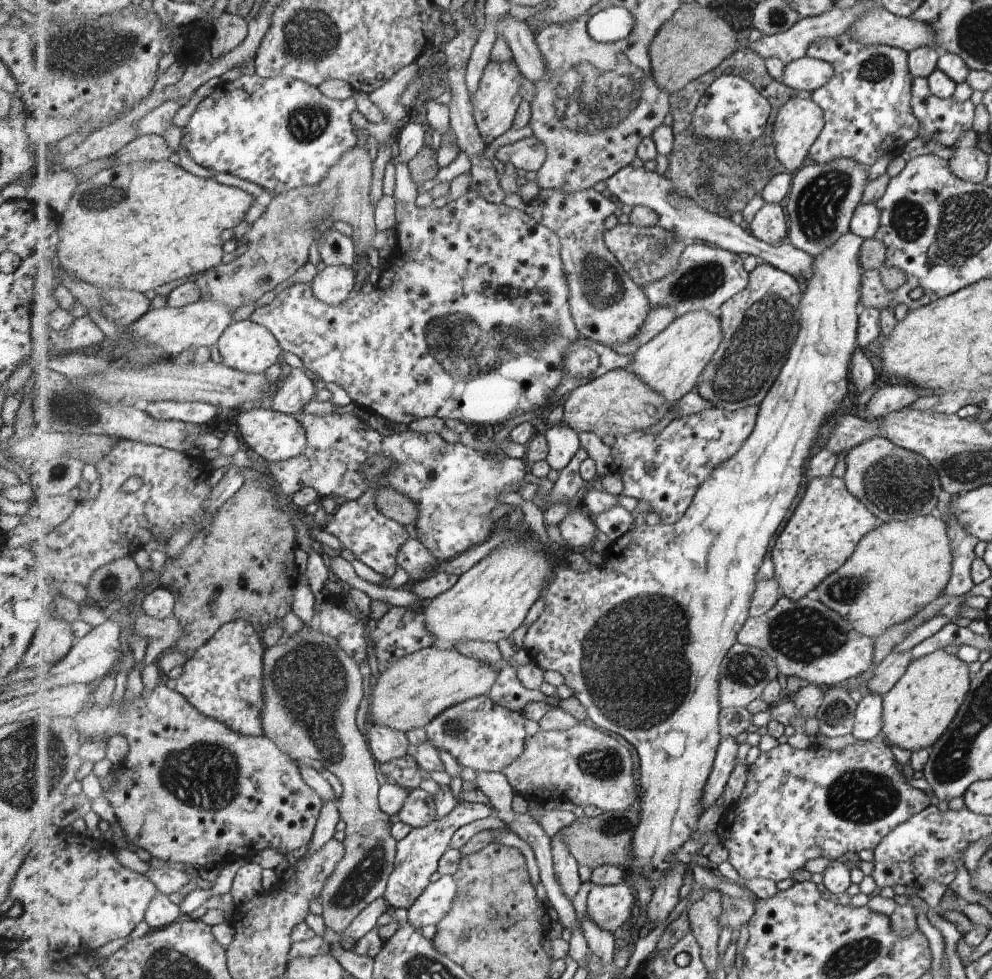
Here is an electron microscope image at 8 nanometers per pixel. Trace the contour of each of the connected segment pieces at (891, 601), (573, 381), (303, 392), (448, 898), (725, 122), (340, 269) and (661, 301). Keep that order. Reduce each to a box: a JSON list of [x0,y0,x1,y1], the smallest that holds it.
[[816,514,952,639],[553,336,633,404],[272,366,317,416],[409,876,458,929],[693,75,771,144],[310,265,355,305],[643,240,750,317]]

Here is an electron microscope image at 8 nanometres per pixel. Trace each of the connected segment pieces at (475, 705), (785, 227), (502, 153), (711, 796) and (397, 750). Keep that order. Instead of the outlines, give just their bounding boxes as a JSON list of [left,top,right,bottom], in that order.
[[424,695,527,773],[750,202,790,245],[494,137,546,172],[703,738,739,811],[367,726,409,765]]

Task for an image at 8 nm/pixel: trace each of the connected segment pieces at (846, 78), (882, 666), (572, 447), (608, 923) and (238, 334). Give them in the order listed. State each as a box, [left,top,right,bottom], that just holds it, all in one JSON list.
[[806,36,919,167],[868,652,911,698],[546,426,581,471],[588,881,637,932],[218,319,284,374]]

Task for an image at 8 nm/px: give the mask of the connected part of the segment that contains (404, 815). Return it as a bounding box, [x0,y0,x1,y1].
[398,788,439,828]

